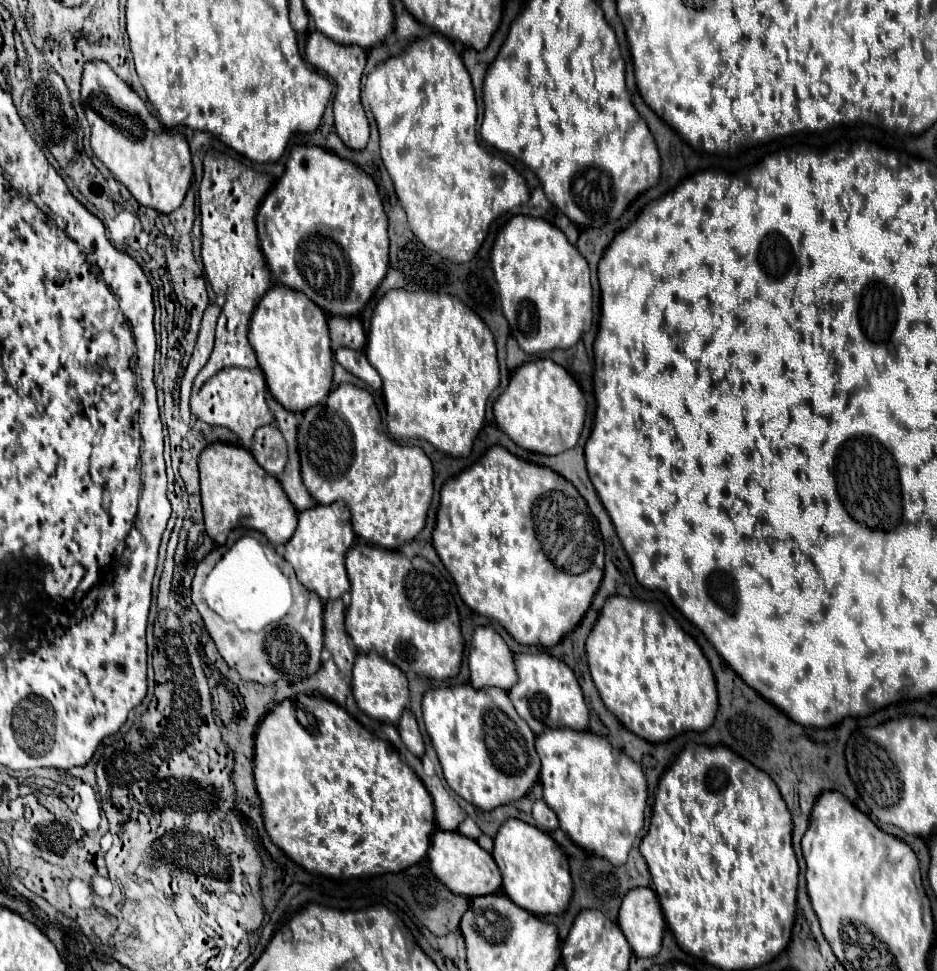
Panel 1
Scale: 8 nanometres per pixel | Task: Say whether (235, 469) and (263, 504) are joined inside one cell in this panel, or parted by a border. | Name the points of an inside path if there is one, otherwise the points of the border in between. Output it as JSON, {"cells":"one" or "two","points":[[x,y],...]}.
{"cells":"one","points":[[246,493],[260,499]]}

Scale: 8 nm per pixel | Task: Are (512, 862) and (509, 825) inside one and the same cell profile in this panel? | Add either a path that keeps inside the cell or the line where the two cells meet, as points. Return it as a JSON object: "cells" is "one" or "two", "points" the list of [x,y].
{"cells":"one","points":[[522,845]]}

